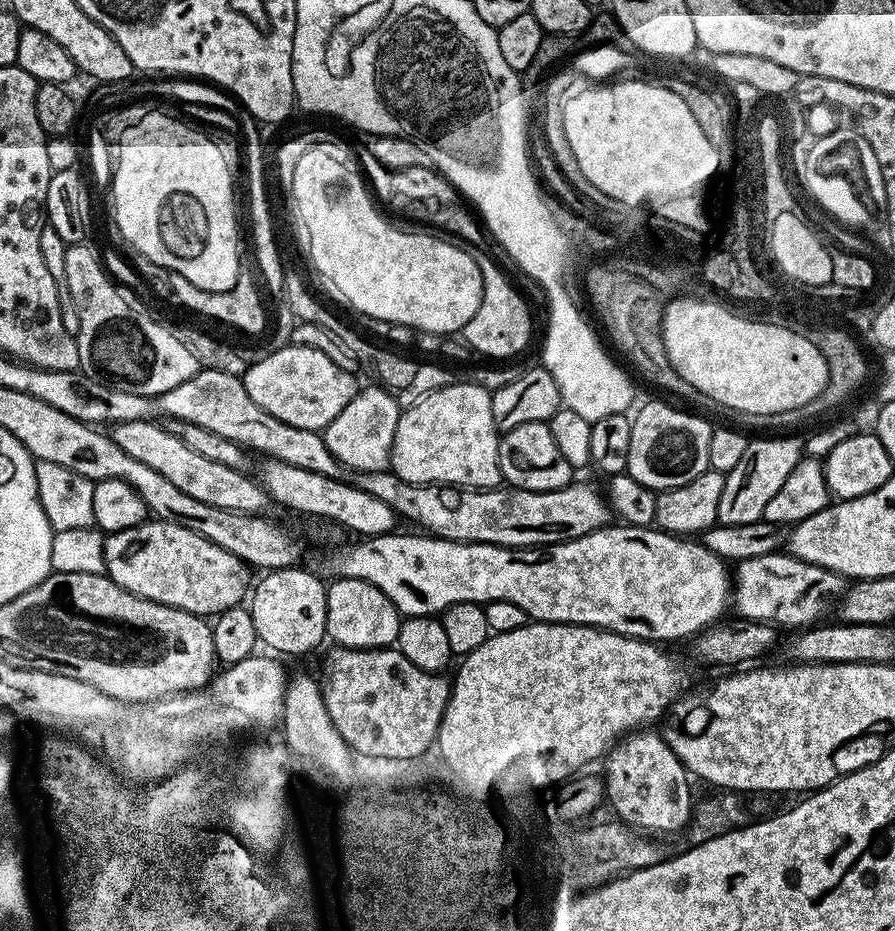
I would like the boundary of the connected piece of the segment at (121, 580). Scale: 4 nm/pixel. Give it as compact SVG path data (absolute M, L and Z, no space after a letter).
M155 518L145 519L144 523L127 528L121 532L113 532L104 542L104 572L114 583L122 586L130 594L141 596L164 604L167 608L186 610L201 618L215 618L220 613L237 607L240 600L249 595L249 565L239 560L230 550L222 550L222 546L214 546L202 534L194 534L194 530L186 530L186 526L171 524Z

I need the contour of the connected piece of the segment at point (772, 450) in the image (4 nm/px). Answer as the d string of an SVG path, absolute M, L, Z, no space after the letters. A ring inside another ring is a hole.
M749 439L746 454L734 470L730 470L724 477L722 498L718 502L719 523L726 526L746 526L750 522L764 519L764 511L770 498L782 490L782 482L790 478L796 468L796 463L802 459L802 444L796 440L755 440Z

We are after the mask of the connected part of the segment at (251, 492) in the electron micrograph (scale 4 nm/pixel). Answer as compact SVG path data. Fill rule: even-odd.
M139 420L138 422L122 422L113 424L110 435L130 458L138 458L150 470L158 470L162 478L170 478L182 494L190 494L190 498L198 498L198 502L206 502L206 506L218 506L235 512L265 511L264 507L270 504L268 494L255 479L251 480L248 472L239 472L230 466L222 466L222 462L210 462L210 458L202 458L202 454L194 454L186 442L182 442L174 434L170 434L167 427L151 420Z

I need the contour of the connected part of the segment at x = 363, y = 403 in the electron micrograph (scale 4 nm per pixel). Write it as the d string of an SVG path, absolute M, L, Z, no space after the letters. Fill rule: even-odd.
M361 387L356 397L349 402L346 410L330 422L322 435L326 446L344 463L345 469L357 472L383 472L391 465L394 430L398 426L401 405L396 405L397 397L383 387ZM393 396L393 397L392 397Z

